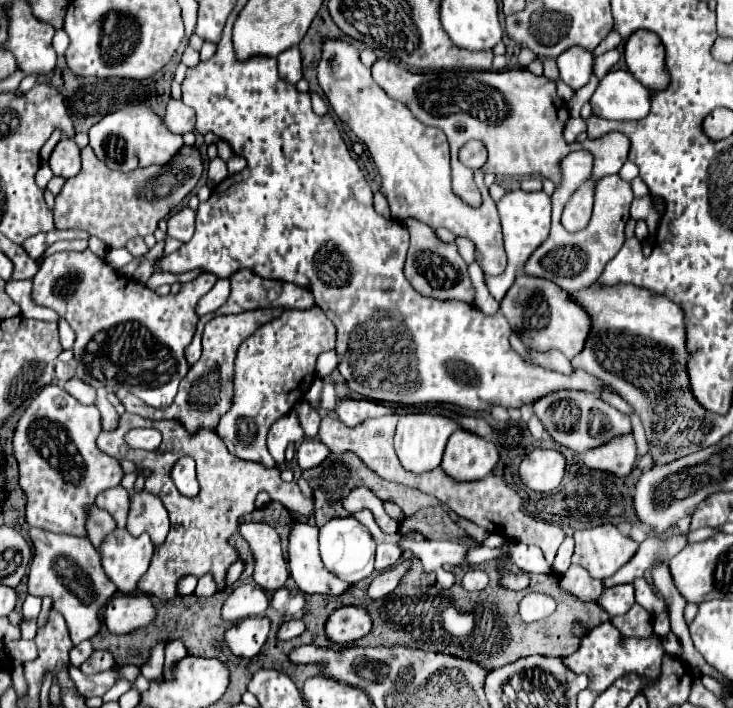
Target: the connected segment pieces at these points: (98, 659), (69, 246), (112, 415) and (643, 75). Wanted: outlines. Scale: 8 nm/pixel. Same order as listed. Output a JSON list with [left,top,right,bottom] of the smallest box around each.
[[81,651,113,675],[44,241,87,258],[97,389,119,431],[625,31,669,91]]

